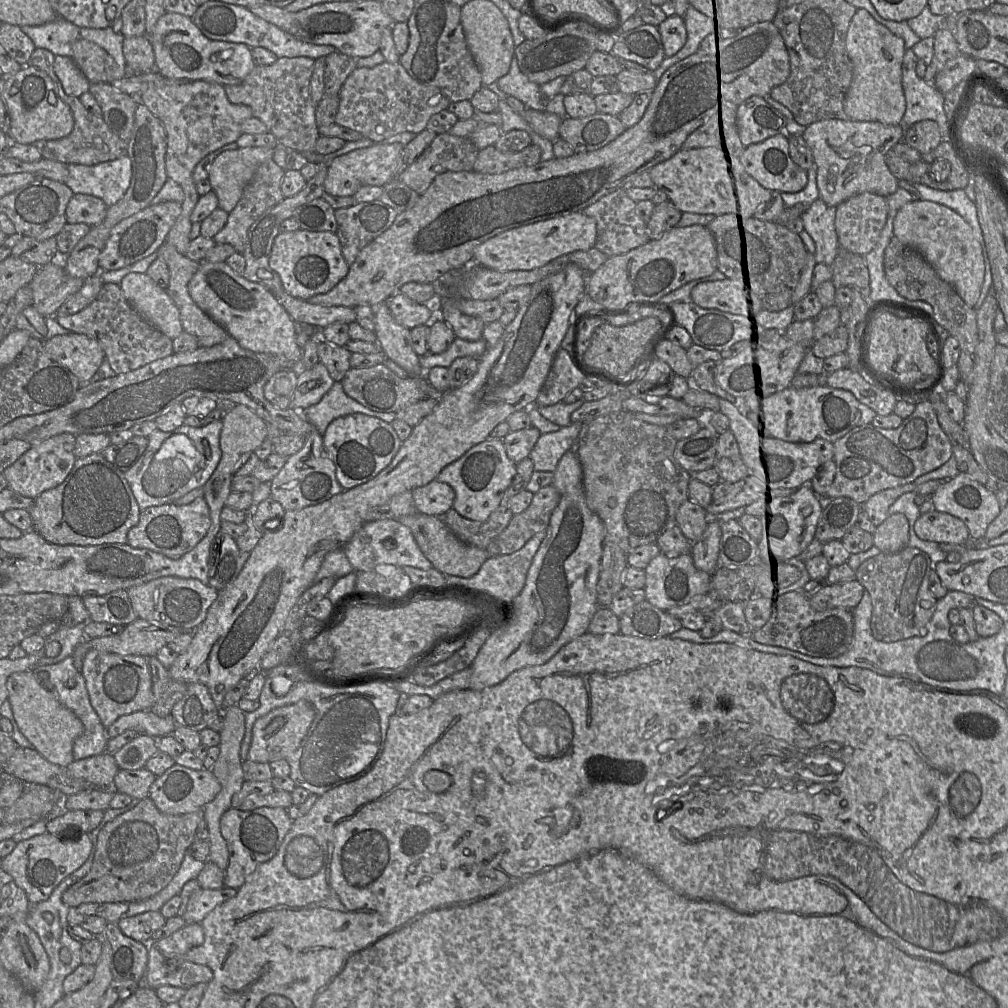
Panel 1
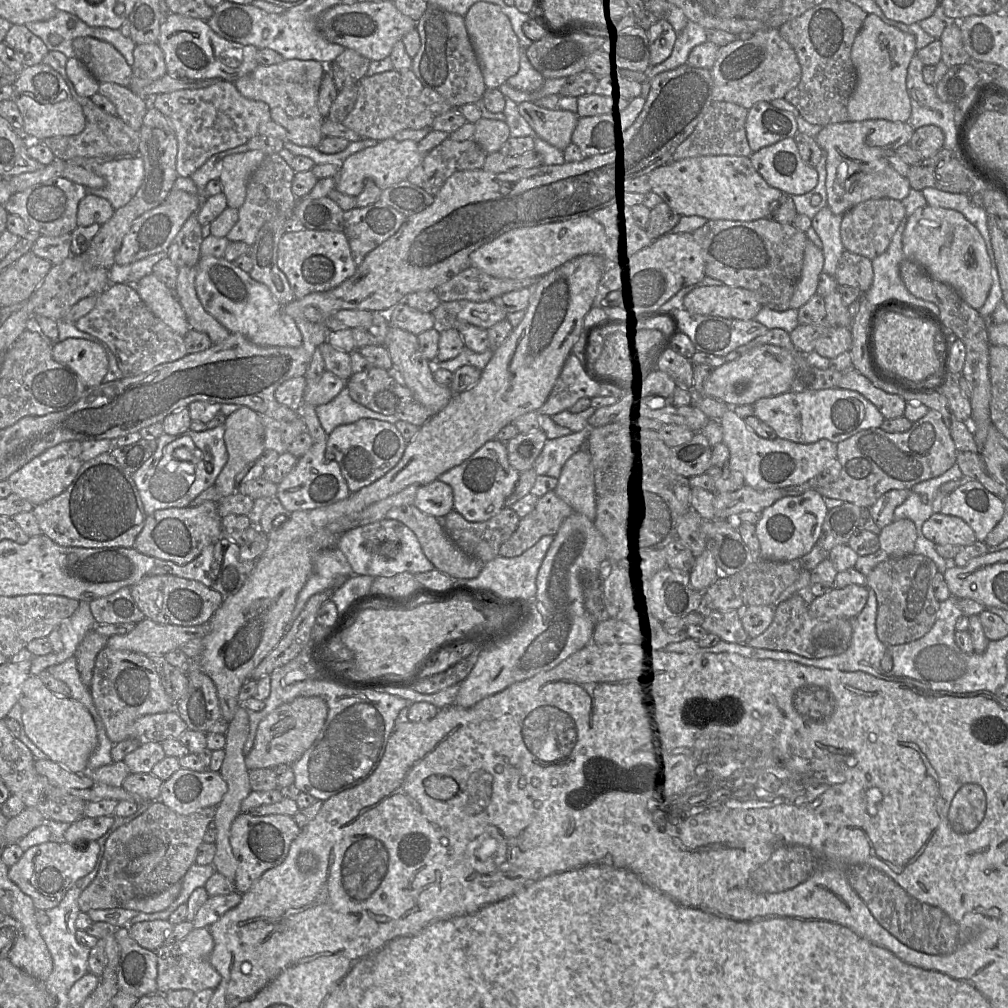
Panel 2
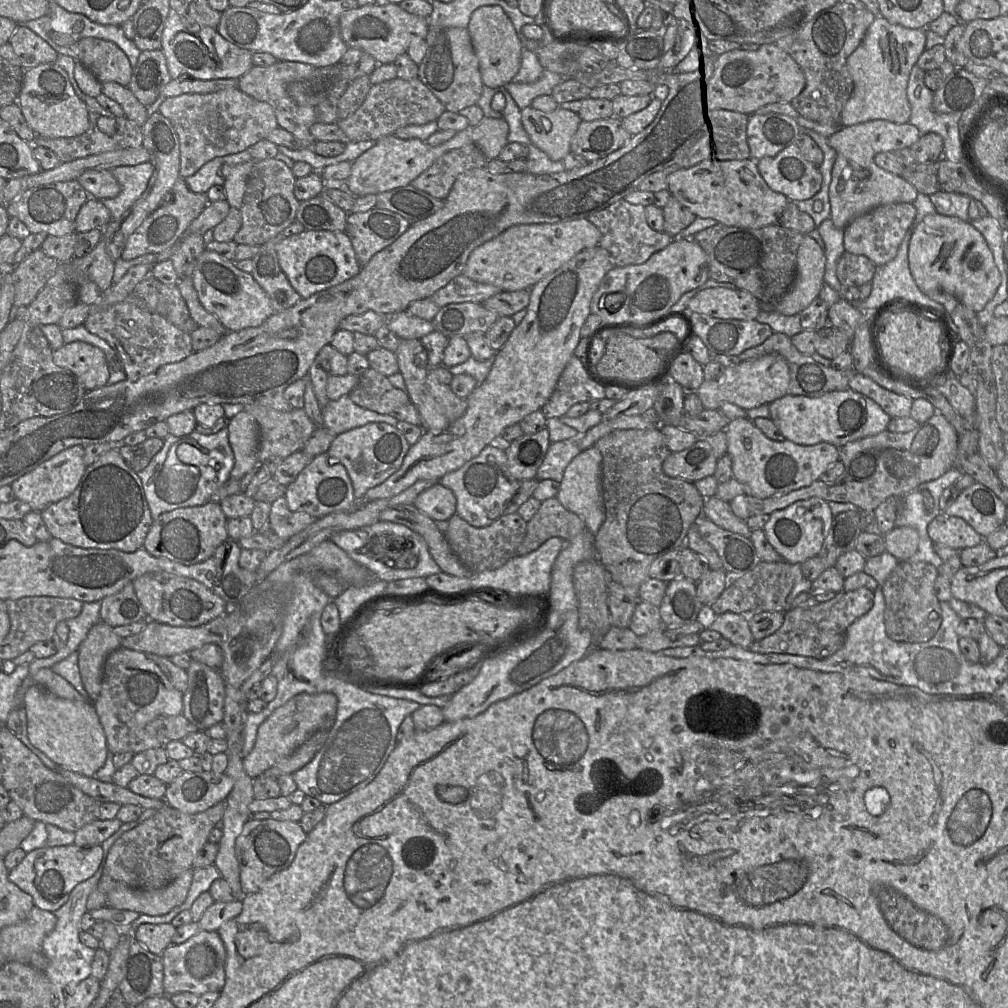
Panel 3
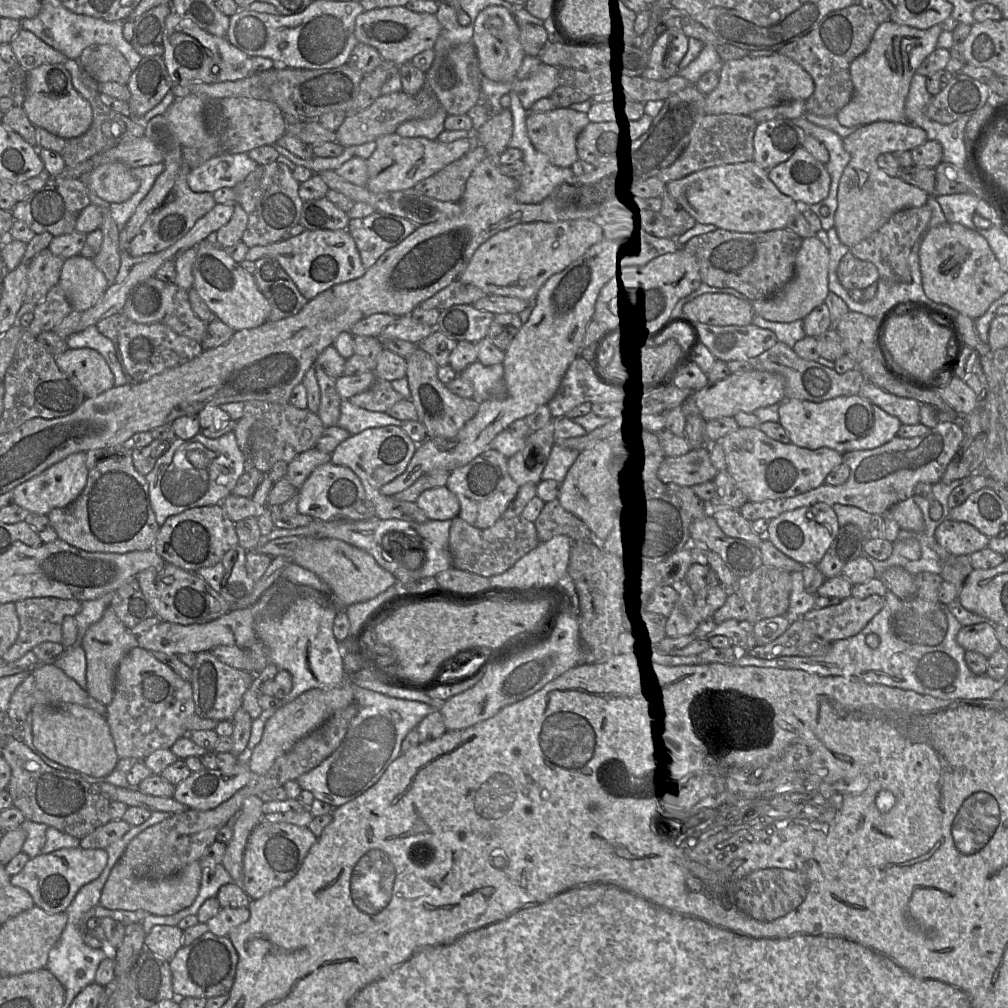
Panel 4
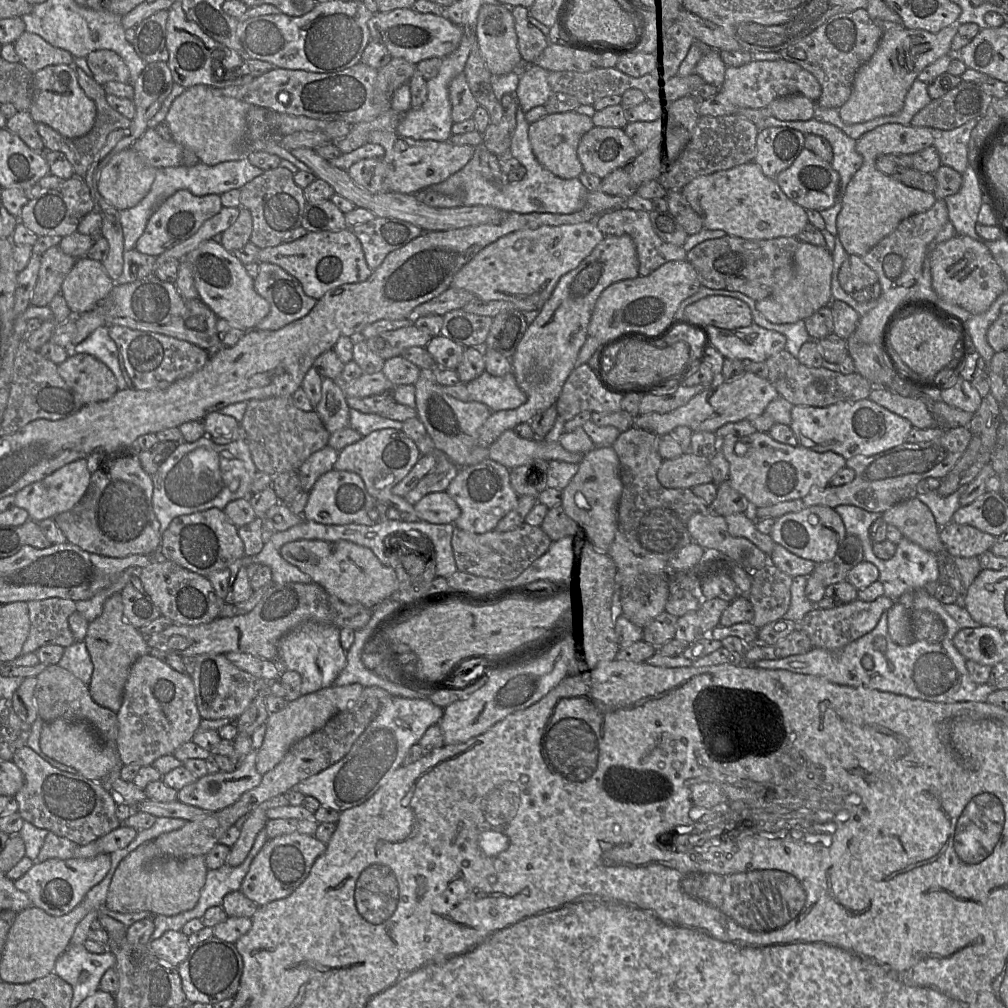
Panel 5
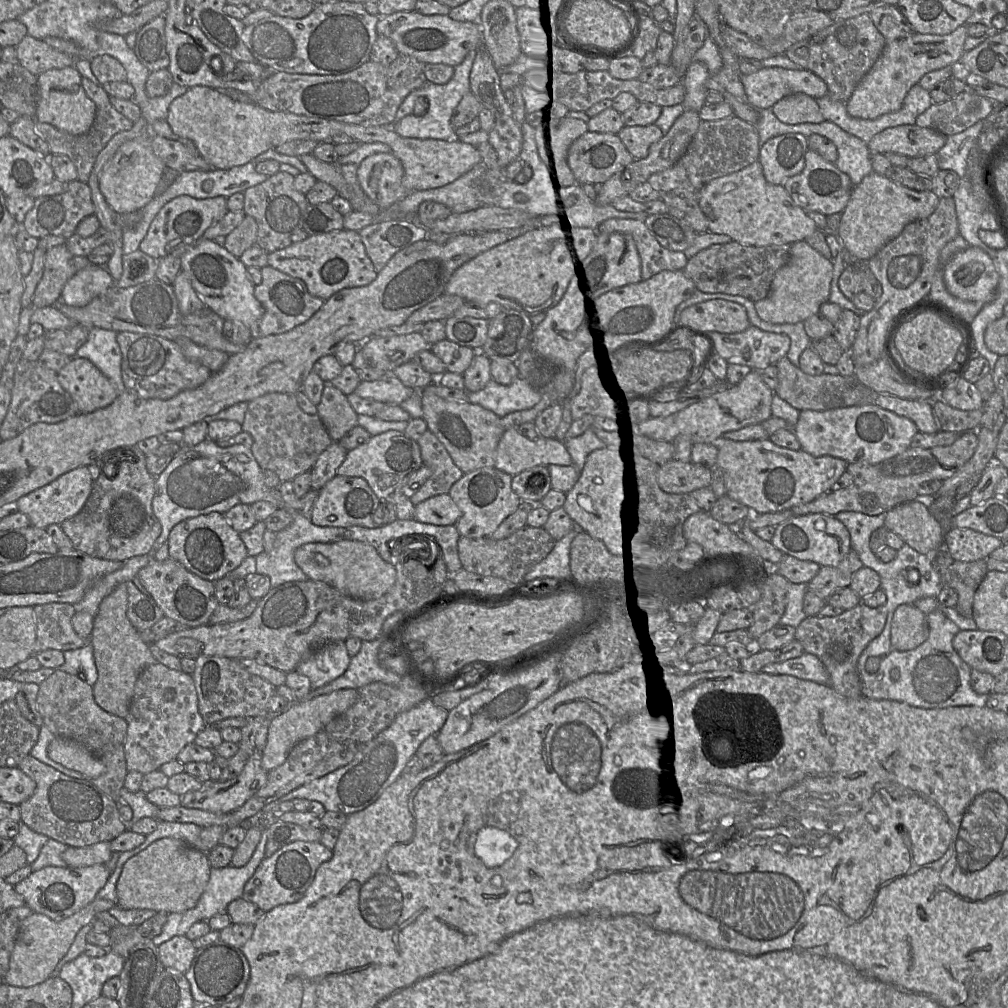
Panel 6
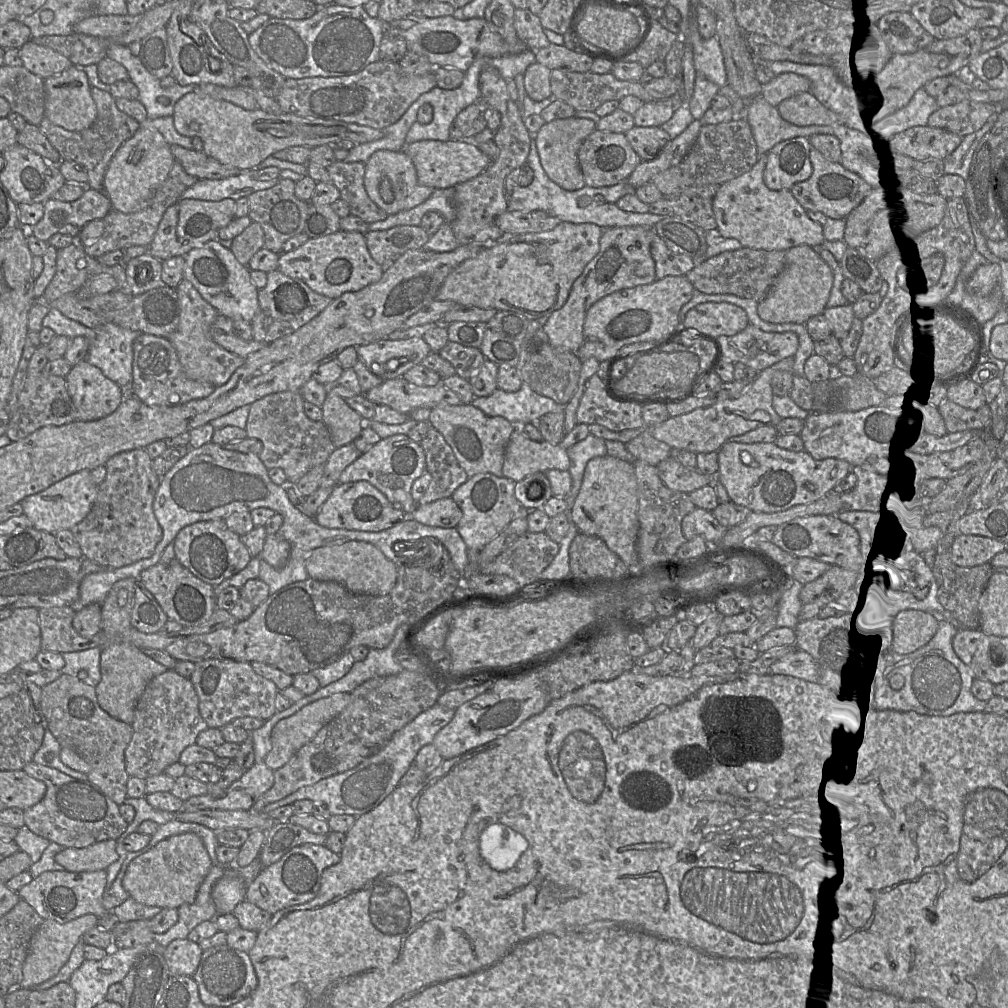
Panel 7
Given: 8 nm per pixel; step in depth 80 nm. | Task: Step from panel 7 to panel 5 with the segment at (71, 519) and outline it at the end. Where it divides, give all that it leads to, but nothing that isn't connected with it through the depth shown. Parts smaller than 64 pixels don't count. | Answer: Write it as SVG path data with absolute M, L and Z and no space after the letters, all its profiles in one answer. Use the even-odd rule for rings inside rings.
M87 458L78 459L18 491L14 495L14 505L25 509L30 519L36 522L54 518L57 514L70 510L82 498L88 488L90 477Z

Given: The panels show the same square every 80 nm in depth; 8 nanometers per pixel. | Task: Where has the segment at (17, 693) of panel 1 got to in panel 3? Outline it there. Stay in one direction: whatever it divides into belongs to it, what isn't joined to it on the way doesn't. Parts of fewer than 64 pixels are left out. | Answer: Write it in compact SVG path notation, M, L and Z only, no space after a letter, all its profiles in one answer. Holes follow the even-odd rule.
M31 685L23 698L30 742L58 766L94 777L109 755L106 735L90 700L71 701L60 698L43 687Z

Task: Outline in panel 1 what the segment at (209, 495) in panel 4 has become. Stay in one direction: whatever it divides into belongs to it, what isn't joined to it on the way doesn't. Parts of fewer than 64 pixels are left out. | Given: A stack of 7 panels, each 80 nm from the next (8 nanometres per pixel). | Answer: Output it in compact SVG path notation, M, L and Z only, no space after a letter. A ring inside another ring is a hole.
M222 419L200 427L183 424L171 432L156 429L147 437L145 453L124 472L140 512L151 506L172 504L189 491L203 488L221 459L219 441L222 426Z

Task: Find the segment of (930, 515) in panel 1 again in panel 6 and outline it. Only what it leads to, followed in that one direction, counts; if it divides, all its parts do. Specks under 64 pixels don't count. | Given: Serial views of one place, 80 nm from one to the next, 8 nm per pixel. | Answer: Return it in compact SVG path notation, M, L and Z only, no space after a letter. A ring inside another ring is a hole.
M953 526L944 533L943 545L952 558L971 562L985 560L1002 545L1002 541L972 529Z

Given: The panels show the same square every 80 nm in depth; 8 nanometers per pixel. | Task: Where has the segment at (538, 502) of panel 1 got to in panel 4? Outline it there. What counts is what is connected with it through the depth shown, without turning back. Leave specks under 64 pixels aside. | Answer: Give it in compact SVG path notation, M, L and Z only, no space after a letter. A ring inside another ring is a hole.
M558 499L545 503L534 525L540 543L558 535L564 535L572 542L593 541L593 535L586 524L566 511Z

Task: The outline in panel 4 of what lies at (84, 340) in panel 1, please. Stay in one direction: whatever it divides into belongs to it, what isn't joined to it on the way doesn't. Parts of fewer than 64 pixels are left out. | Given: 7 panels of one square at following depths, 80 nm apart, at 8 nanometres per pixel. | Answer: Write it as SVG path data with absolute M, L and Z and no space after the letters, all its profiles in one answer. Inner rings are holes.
M68 348L54 359L61 371L78 380L86 398L98 396L115 386L106 360L92 348Z

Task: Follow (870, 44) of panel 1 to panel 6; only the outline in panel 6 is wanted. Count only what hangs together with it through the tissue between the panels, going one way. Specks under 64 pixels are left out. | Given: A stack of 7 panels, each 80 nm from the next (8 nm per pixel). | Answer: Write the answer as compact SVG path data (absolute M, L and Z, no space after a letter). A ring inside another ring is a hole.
M967 25L958 27L946 35L914 32L906 38L886 42L880 57L856 86L846 102L850 116L873 120L882 115L898 111L908 91L928 72L951 66L960 61L964 43L968 37Z

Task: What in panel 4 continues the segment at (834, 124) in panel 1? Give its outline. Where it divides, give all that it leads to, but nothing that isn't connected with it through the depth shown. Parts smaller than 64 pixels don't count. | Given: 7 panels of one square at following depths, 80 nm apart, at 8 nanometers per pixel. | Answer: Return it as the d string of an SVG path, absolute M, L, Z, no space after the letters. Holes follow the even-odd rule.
M877 121L863 125L843 139L843 147L850 154L850 161L844 169L838 185L838 207L835 213L835 229L840 241L844 245L851 248L869 237L898 211L926 205L929 198L927 192L904 182L898 177L888 175L885 171L879 168L877 158L884 153L912 151L916 147L924 144L927 140L928 137L926 132L916 125L888 121Z

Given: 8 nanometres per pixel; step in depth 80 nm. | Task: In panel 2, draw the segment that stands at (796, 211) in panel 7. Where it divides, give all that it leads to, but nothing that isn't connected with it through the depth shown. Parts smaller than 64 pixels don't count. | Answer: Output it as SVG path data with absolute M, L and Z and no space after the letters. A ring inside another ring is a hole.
M699 156L678 160L659 167L650 174L653 192L660 195L675 212L681 216L700 216L707 220L753 221L770 218L771 203L777 201L783 192L769 186L754 169L750 158L745 156Z

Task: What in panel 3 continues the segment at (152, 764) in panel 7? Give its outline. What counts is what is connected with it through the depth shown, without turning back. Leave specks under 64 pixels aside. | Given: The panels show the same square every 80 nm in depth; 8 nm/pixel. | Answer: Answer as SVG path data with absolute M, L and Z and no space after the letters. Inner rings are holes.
M120 647L106 659L101 691L93 705L103 726L109 752L137 754L151 748L164 748L169 740L149 734L145 727L158 717L182 714L183 693L174 688L144 652Z

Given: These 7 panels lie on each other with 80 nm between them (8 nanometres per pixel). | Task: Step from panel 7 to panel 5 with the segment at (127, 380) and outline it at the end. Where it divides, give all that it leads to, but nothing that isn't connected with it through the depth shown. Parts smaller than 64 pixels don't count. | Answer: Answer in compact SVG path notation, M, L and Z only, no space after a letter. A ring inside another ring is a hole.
M108 326L96 328L85 340L69 349L69 355L74 353L86 353L103 362L114 374L117 380L118 390L128 388L122 375L116 343L110 337Z

